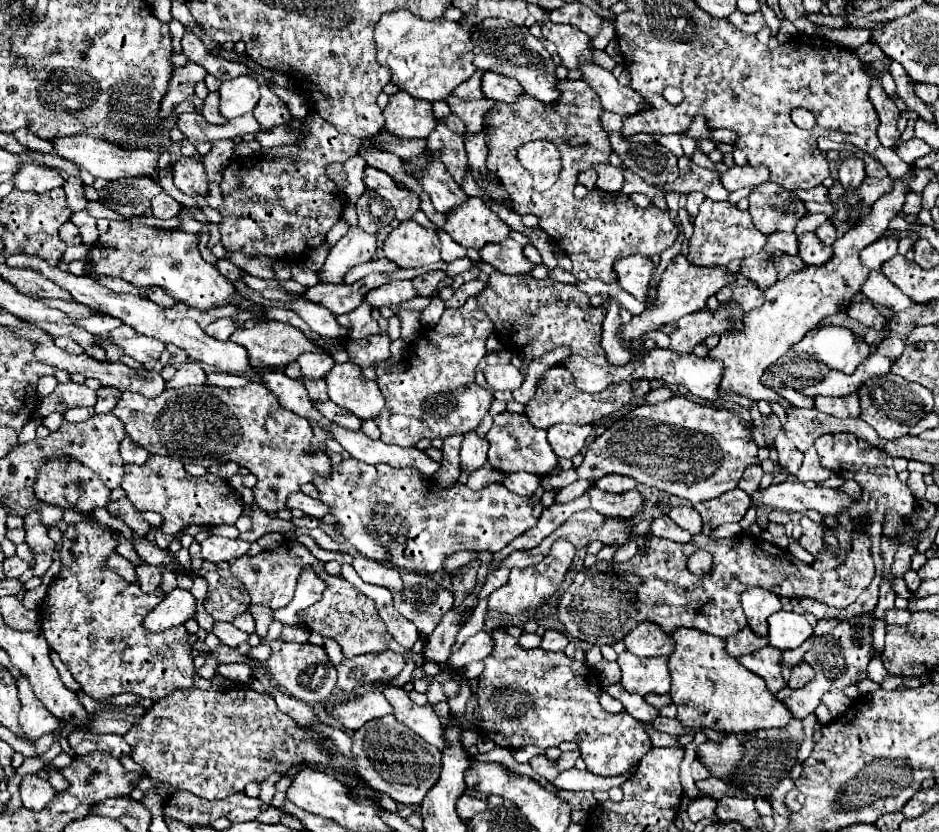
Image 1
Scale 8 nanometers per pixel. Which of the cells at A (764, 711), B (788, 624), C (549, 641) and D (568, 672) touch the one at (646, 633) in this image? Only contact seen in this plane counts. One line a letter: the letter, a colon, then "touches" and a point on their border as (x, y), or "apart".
A: touches (672, 643)
B: apart
C: apart
D: apart

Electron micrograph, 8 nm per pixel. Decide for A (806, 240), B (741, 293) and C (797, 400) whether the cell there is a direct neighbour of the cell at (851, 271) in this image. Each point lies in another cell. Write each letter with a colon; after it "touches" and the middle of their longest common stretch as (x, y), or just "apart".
A: touches (822, 263)
B: touches (760, 303)
C: touches (785, 399)

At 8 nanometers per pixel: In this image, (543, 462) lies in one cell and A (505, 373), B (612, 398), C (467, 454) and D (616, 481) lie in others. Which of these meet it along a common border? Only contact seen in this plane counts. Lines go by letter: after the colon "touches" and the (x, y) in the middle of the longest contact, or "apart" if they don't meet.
A: apart
B: touches (532, 423)
C: touches (488, 446)
D: apart

